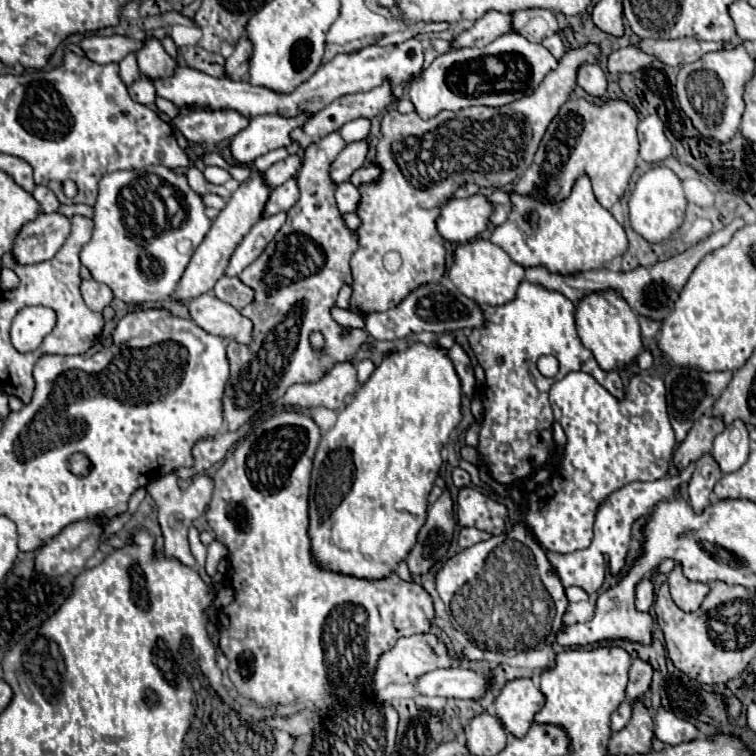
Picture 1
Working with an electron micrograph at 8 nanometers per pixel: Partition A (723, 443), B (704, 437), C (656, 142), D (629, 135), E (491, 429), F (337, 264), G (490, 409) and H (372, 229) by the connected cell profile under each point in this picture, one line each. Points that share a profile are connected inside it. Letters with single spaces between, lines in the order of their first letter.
A
B
C
D
E G
F
H

